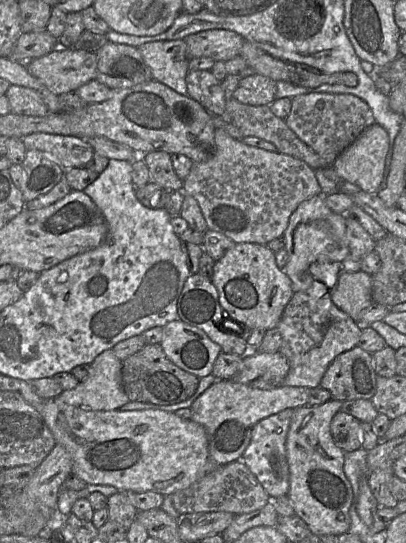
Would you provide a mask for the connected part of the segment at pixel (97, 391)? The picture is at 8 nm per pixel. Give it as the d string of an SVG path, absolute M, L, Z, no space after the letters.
M112 349L103 351L90 364L84 380L54 399L88 410L118 410L130 401L123 389L122 361Z

